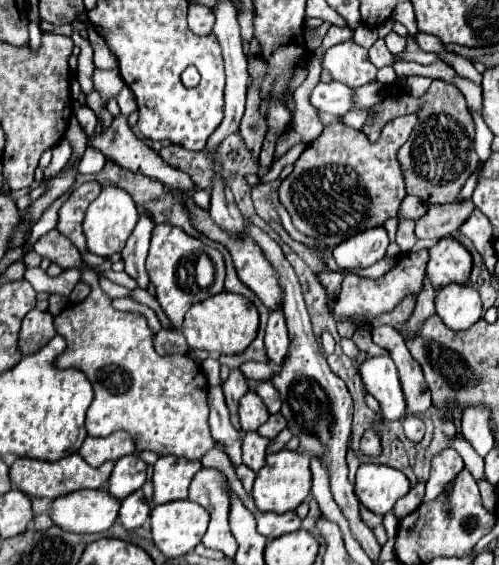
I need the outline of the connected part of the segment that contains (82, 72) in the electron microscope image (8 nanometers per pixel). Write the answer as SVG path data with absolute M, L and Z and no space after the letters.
M73 32L73 42L75 46L79 46L79 58L77 58L77 80L81 84L81 90L83 94L91 94L93 92L93 82L91 82L91 76L93 76L93 50L91 50L91 44L79 36L79 32Z

